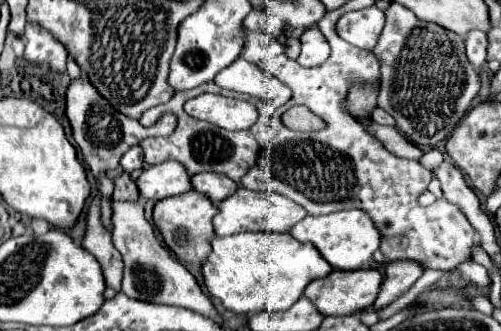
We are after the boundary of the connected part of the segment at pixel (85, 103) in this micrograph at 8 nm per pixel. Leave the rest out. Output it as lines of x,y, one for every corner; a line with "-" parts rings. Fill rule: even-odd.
81,74
81,78
73,80
67,86
65,106
67,106
65,114
67,114
67,118
71,122
71,128
73,128
73,138
75,138
77,146
81,148
83,160
91,168
95,180
99,180
101,174
107,174
109,170
115,170
121,156
131,146
137,146
143,138
147,138
147,136
167,136
177,126
177,120
173,118
173,114
163,114
153,126
143,128
137,120
131,120
131,118
119,114
101,94
97,94
95,86
91,86
91,82
85,74

